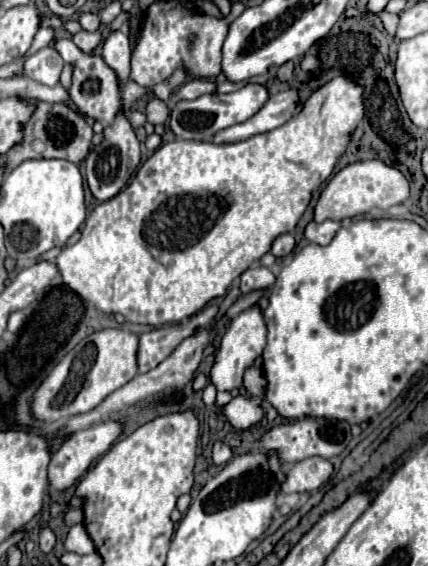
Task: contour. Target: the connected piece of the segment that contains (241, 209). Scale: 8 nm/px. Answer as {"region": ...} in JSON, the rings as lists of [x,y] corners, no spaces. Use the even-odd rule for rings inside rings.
{"region":[[[338,76],[332,78],[330,82],[326,82],[318,92],[314,92],[308,102],[304,104],[302,112],[298,116],[294,116],[292,120],[288,120],[284,126],[272,130],[272,132],[264,132],[258,136],[252,136],[248,140],[240,140],[240,142],[232,142],[232,144],[214,144],[214,142],[194,142],[194,140],[172,140],[172,142],[164,142],[136,172],[136,176],[132,178],[132,182],[114,198],[100,202],[90,216],[84,222],[84,232],[82,238],[72,244],[62,248],[62,252],[56,258],[56,266],[60,270],[62,282],[64,286],[68,286],[72,292],[76,292],[80,298],[96,304],[96,308],[104,314],[122,314],[128,322],[136,322],[136,324],[150,324],[150,326],[162,326],[162,324],[170,324],[170,322],[178,322],[186,316],[196,314],[198,310],[202,310],[210,300],[222,296],[230,282],[234,278],[238,278],[252,262],[260,260],[272,246],[274,238],[278,238],[280,234],[292,232],[296,228],[296,222],[300,220],[300,216],[304,214],[304,210],[310,204],[312,192],[330,176],[330,172],[334,170],[334,164],[338,160],[338,156],[346,150],[346,144],[350,140],[350,132],[358,126],[358,122],[364,116],[364,100],[362,100],[362,86],[348,78],[348,76]]]}

